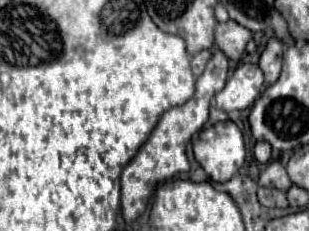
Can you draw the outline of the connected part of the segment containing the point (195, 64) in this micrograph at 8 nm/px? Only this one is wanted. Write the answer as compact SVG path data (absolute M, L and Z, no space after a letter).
M201 50L199 54L195 54L195 56L191 58L191 68L193 68L193 74L195 74L195 76L201 76L201 74L203 74L205 64L207 64L209 58L211 58L211 52L209 52L209 50Z

